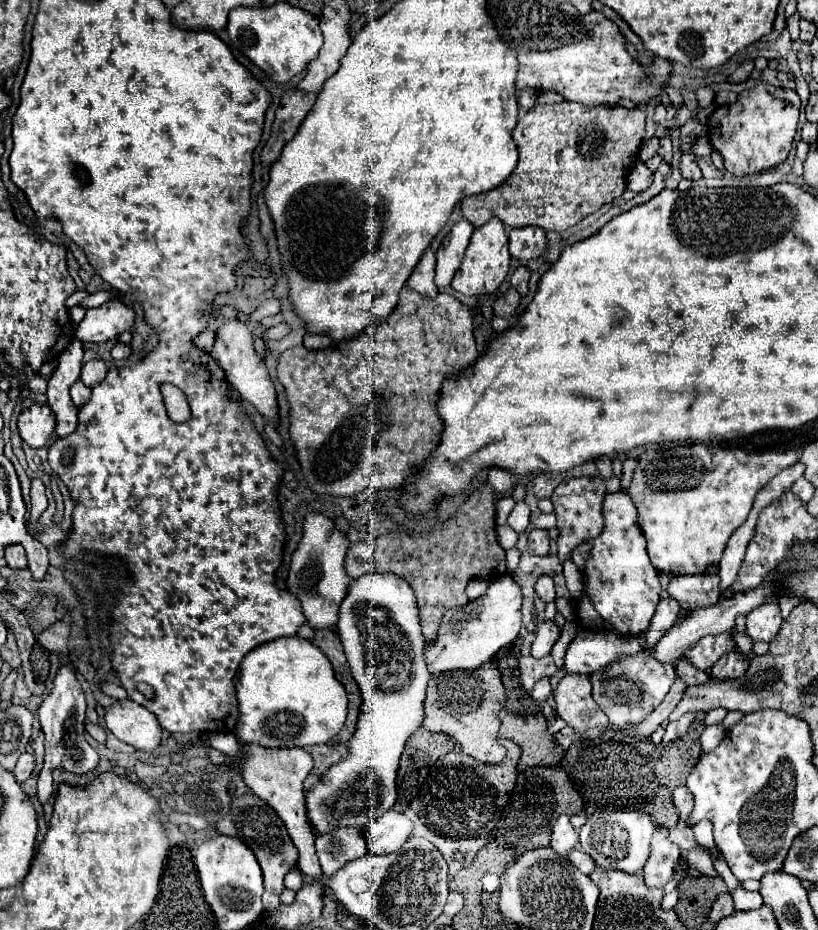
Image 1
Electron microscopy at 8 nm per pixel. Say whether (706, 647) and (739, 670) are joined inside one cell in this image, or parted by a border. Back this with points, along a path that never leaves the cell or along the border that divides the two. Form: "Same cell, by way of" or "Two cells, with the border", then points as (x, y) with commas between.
Two cells, with the border (711, 669), (723, 656), (726, 656), (727, 654), (735, 653), (736, 655), (742, 656)

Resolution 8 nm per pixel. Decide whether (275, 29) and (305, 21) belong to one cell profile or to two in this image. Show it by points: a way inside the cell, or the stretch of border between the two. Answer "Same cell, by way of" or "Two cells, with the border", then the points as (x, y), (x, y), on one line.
Same cell, by way of (301, 17)

